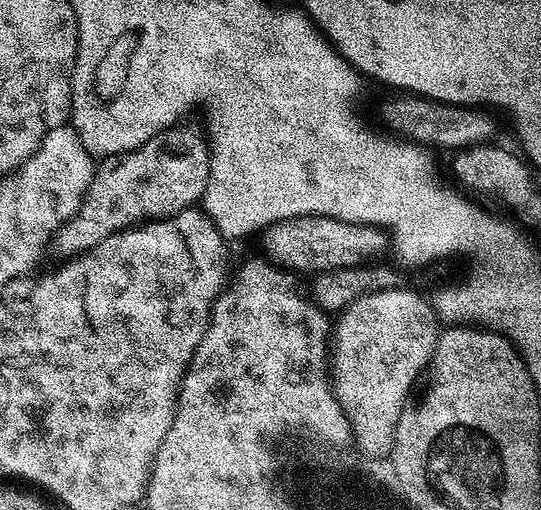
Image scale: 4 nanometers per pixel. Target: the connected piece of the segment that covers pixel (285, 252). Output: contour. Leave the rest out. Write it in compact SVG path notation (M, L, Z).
M293 217L290 221L276 221L260 234L261 249L268 260L283 269L300 274L330 273L332 269L346 269L373 263L381 252L390 248L389 236L376 225L343 223L330 217Z

